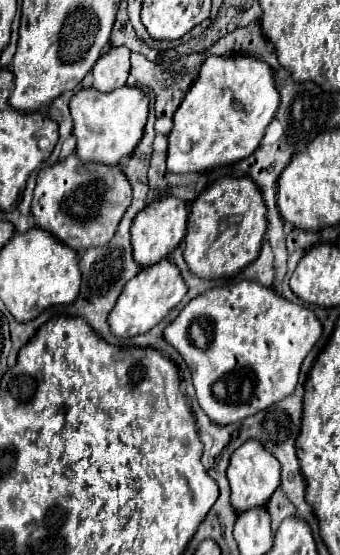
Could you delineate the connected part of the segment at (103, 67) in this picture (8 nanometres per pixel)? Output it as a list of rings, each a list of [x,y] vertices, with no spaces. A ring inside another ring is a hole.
[[[126,46],[110,48],[106,54],[98,58],[92,68],[94,88],[102,92],[110,92],[122,88],[126,84],[130,72],[130,50]]]

